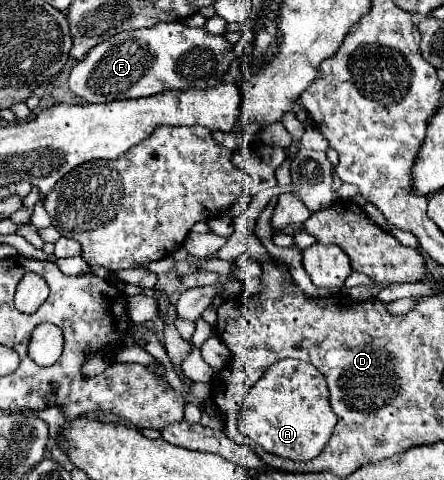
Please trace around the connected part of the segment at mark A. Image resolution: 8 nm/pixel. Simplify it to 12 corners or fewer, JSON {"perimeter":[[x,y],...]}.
{"perimeter":[[275,362],[239,430],[275,456],[323,452],[337,416],[323,374]]}

